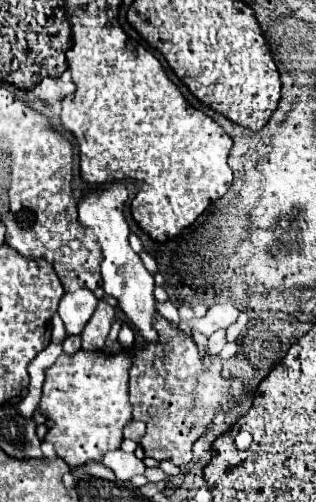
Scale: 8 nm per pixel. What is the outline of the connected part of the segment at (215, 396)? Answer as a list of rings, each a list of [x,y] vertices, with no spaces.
[[[156,316],[156,330],[160,342],[132,350],[132,368],[128,394],[132,404],[132,418],[146,424],[146,434],[138,446],[146,456],[162,462],[170,460],[176,466],[186,466],[192,460],[192,446],[204,434],[204,410],[216,402],[238,402],[244,396],[242,380],[236,376],[222,376],[202,360],[192,336],[174,328],[170,320]]]

